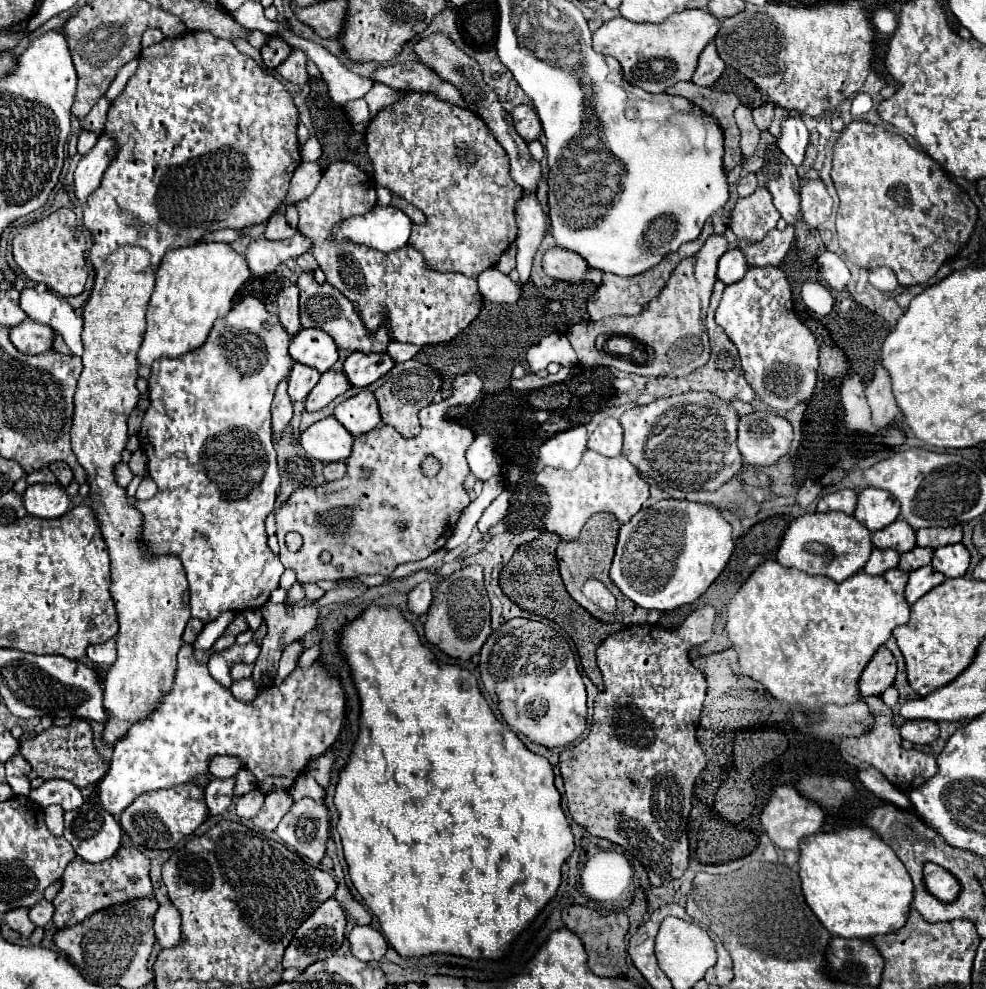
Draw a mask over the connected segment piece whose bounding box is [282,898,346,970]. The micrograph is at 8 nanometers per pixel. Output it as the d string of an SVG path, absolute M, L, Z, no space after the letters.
M334 898L326 900L306 922L302 922L302 926L296 930L290 946L284 952L284 960L282 966L284 968L298 968L304 970L306 966L310 966L316 960L328 958L334 948L340 948L344 942L344 930L346 930L346 916L342 912L342 908L338 906L338 902Z

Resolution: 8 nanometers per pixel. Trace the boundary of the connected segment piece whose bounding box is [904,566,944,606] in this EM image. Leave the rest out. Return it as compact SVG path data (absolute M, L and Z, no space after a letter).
M930 566L918 568L910 572L908 584L906 584L906 602L912 606L918 598L922 598L926 592L930 592L934 586L938 586L944 580L942 574L936 574Z

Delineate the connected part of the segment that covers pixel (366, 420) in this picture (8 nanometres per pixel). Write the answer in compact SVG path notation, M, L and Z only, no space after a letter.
M362 390L360 394L340 402L334 410L334 418L352 434L360 436L382 424L378 400L370 390Z

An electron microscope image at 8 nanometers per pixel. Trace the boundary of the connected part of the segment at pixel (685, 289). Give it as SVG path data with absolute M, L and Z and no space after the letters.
M712 234L704 246L692 258L682 260L666 286L660 290L656 298L646 306L644 312L636 316L610 316L600 322L580 322L574 324L566 336L576 350L578 362L586 368L606 364L606 358L596 348L598 336L628 336L632 340L650 346L654 352L654 360L644 364L644 376L686 376L696 368L704 366L710 356L710 342L706 332L706 312L712 296L712 286L716 282L716 270L720 256L728 250L728 242L724 236Z

